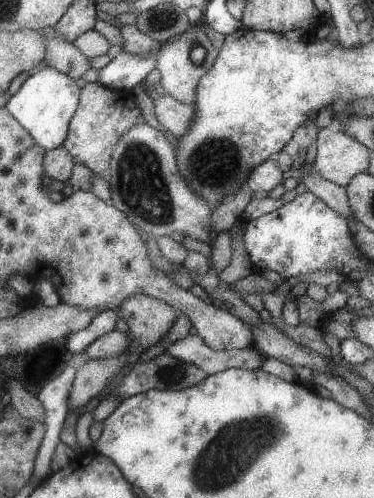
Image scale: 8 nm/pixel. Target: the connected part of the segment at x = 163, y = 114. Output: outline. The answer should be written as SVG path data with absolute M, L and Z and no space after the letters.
M161 94L154 97L155 116L159 124L175 138L185 134L190 126L193 114L193 104L178 102L172 95Z

